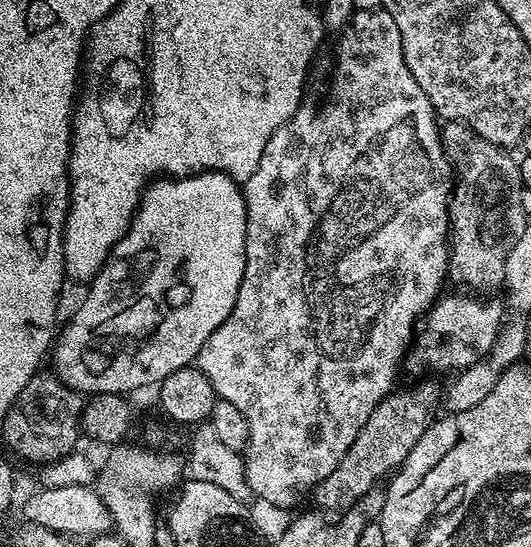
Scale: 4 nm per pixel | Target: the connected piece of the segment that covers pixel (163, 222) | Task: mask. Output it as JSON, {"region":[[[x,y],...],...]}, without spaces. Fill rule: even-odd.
{"region":[[[202,172],[188,176],[161,176],[150,181],[145,187],[145,193],[141,195],[137,203],[137,210],[133,219],[129,221],[129,227],[123,237],[113,246],[108,260],[101,267],[97,277],[88,283],[89,291],[85,299],[77,306],[77,311],[69,318],[69,323],[60,327],[55,338],[55,345],[51,350],[53,358],[52,369],[55,371],[61,383],[70,386],[71,389],[85,396],[94,394],[120,394],[129,396],[132,390],[141,390],[144,386],[156,387],[171,372],[190,365],[196,359],[203,344],[227,320],[231,308],[235,304],[235,296],[239,292],[239,284],[243,280],[243,268],[245,267],[245,195],[242,187],[225,174],[216,172]]]}

